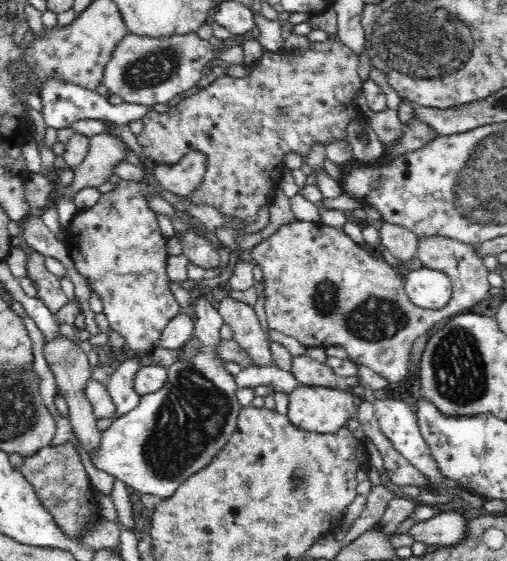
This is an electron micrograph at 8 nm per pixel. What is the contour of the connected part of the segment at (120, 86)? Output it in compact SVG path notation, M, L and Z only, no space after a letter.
M196 32L155 38L124 36L102 72L102 84L129 104L147 105L149 108L154 104L165 104L201 80L203 66L213 58L209 41L201 39Z

